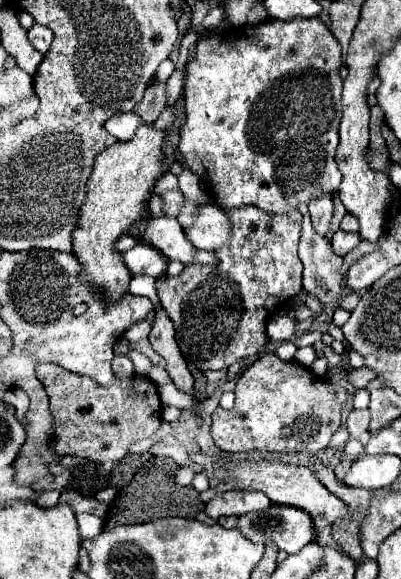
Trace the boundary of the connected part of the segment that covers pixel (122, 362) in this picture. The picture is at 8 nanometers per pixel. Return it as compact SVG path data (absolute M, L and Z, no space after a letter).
M116 356L112 362L112 370L116 376L132 376L134 374L134 366L128 356Z

